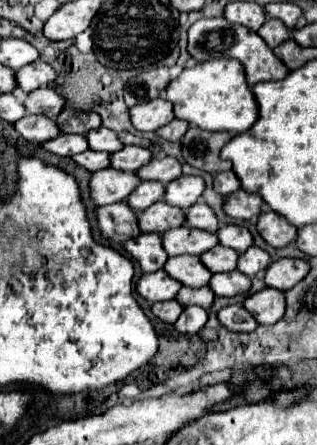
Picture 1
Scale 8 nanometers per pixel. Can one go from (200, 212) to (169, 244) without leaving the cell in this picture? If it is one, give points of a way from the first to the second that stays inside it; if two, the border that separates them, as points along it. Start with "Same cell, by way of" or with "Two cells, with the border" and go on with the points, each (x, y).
Two cells, with the border (185, 224), (193, 228), (200, 228), (201, 230), (207, 230), (207, 232), (216, 233)

